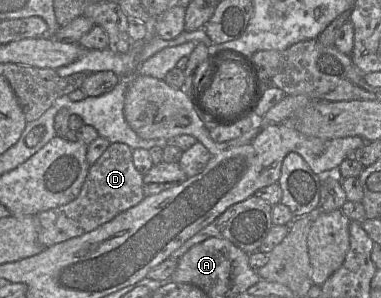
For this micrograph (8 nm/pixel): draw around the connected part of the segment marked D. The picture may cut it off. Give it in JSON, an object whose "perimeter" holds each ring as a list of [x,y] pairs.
{"perimeter":[[[99,136],[87,145],[86,160],[90,167],[77,198],[65,205],[36,215],[38,241],[45,248],[96,229],[112,220],[119,213],[139,204],[145,197],[143,192],[143,175],[135,168],[132,149],[128,145],[124,143],[110,143],[106,138]]]}

